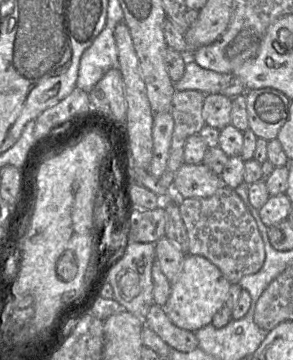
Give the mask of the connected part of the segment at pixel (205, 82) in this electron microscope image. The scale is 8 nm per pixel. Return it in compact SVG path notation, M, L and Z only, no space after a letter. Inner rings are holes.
M187 58L182 78L174 83L176 91L197 90L205 95L220 94L233 74L222 74L200 67L193 59Z

